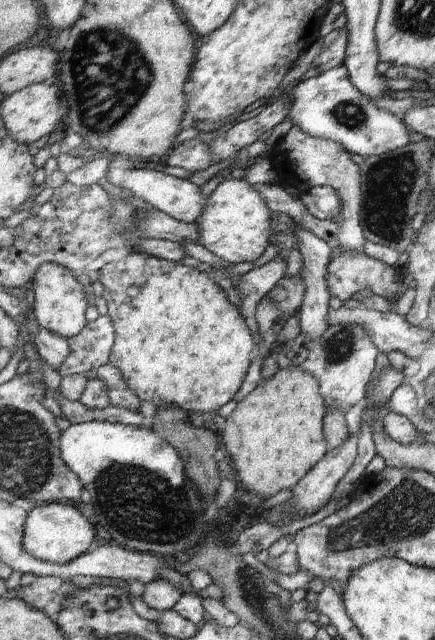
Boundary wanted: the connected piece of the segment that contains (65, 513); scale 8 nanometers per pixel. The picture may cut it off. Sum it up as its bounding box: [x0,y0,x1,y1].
[26,503,96,564]

